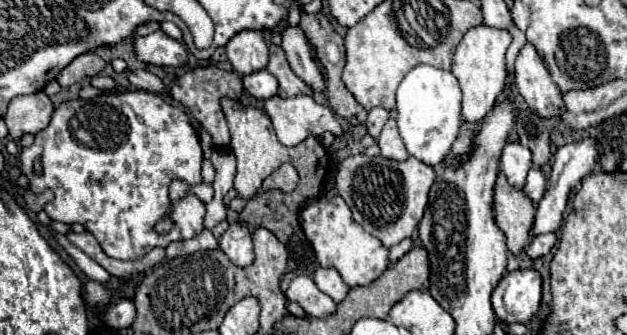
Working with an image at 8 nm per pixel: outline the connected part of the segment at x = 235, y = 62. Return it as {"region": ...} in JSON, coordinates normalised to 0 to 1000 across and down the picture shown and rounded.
{"region":[[[383,93],[360,128],[364,182],[370,200],[392,224],[415,212],[427,194],[427,134],[418,93]]]}

